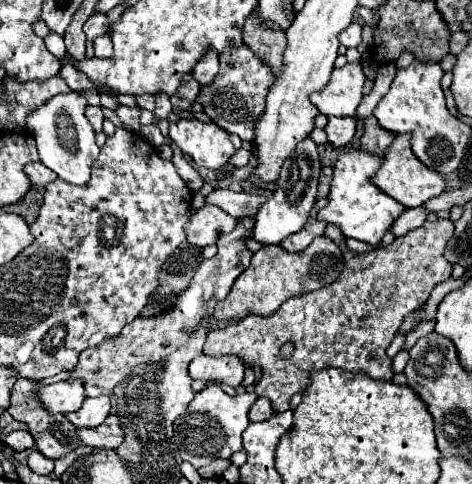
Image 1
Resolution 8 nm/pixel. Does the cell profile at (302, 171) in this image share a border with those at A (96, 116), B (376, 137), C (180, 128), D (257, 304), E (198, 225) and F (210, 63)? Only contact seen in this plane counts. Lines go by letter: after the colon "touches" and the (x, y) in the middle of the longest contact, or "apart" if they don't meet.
A: apart
B: apart
C: apart
D: touches (271, 245)
E: apart
F: apart

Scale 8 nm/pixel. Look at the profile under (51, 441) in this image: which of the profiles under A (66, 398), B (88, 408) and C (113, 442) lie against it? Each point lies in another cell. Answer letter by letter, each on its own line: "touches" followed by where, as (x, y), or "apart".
A: touches (44, 405)
B: touches (69, 421)
C: touches (77, 435)

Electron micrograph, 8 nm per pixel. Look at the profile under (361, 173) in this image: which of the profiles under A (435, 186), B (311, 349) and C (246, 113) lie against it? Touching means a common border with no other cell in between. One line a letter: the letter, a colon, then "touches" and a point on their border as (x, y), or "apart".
A: touches (384, 191)
B: touches (338, 228)
C: apart

